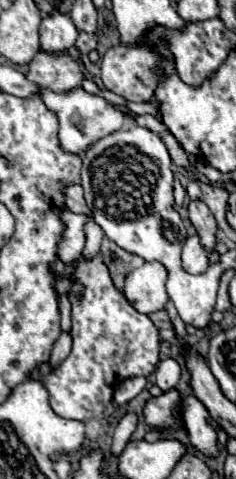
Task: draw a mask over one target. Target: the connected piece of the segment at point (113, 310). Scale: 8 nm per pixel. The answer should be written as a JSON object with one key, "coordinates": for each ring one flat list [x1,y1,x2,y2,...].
{"coordinates":[[102,257,92,261,80,259,74,271,76,283,70,289,72,301,72,353,54,371,48,365,40,365,32,379,42,379,50,393,50,405,56,415,66,419,88,421,100,417,112,401,112,393,118,383,136,377,150,375,158,365,158,329,154,323,138,313,126,297,114,287,110,271]]}

